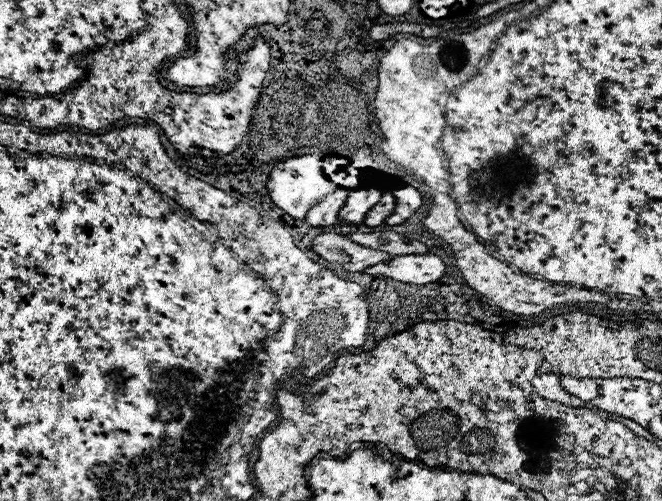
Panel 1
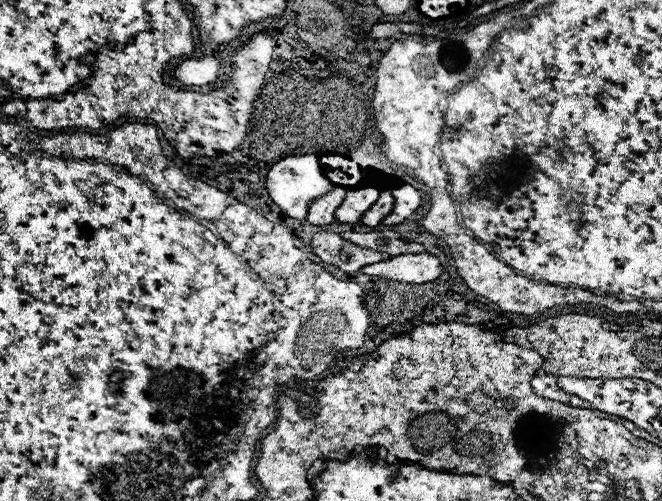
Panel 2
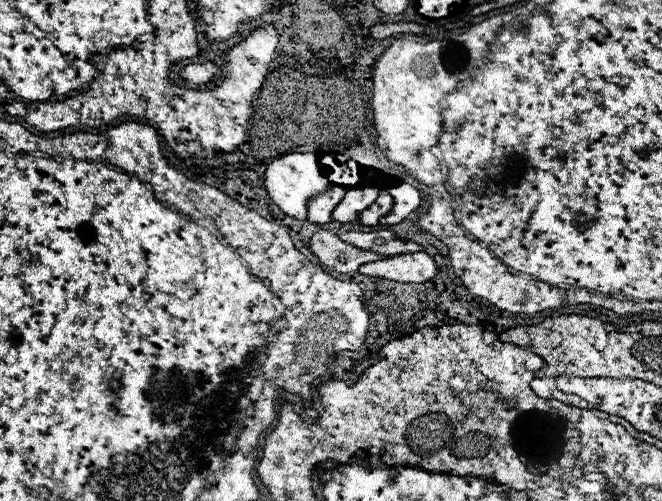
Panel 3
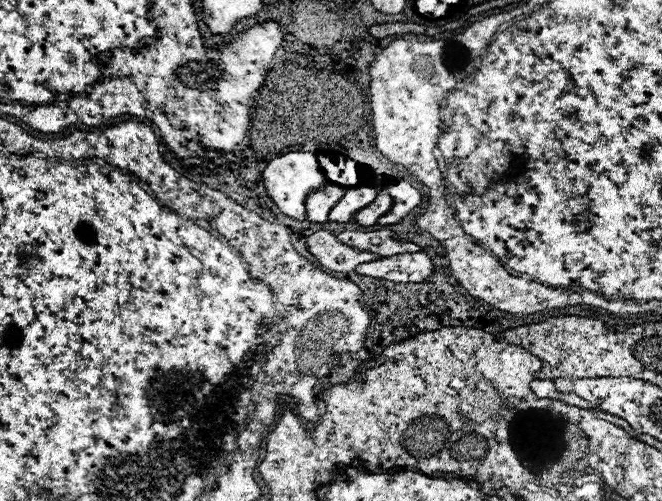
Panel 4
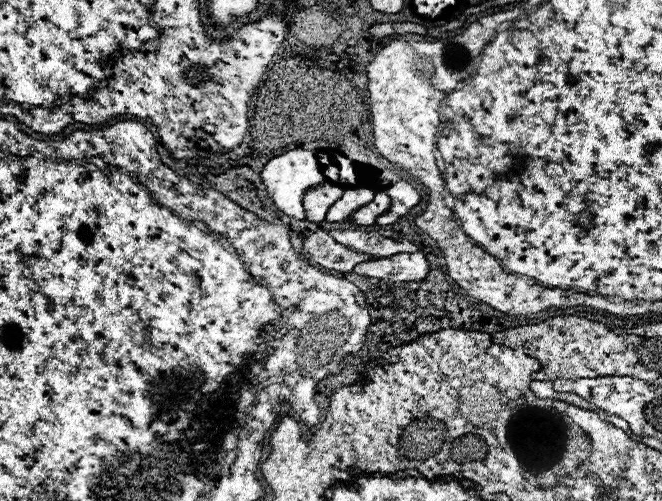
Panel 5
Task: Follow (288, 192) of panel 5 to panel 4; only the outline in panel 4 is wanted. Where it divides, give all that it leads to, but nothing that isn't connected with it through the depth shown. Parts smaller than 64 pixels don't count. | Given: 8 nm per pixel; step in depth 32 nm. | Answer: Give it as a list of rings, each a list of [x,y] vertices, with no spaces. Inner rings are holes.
[[[296,150],[296,152],[288,152],[288,154],[282,154],[274,160],[270,160],[266,164],[266,170],[262,172],[262,180],[264,180],[264,186],[268,190],[268,196],[274,200],[274,204],[290,218],[296,218],[296,220],[306,220],[306,206],[304,206],[304,200],[310,192],[318,190],[318,188],[324,188],[324,184],[328,182],[320,170],[320,164],[316,160],[316,154],[312,152],[302,152],[302,150]]]

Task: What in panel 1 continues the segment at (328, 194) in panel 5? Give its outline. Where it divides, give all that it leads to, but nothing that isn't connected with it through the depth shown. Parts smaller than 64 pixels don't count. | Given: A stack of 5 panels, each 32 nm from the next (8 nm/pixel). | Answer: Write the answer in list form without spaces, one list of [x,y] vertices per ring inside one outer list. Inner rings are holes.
[[[336,188],[336,192],[332,192],[330,196],[326,196],[324,200],[320,200],[318,204],[314,204],[308,210],[306,222],[310,226],[332,226],[332,224],[340,224],[338,220],[338,208],[342,208],[342,204],[346,202],[348,190],[344,188]]]

